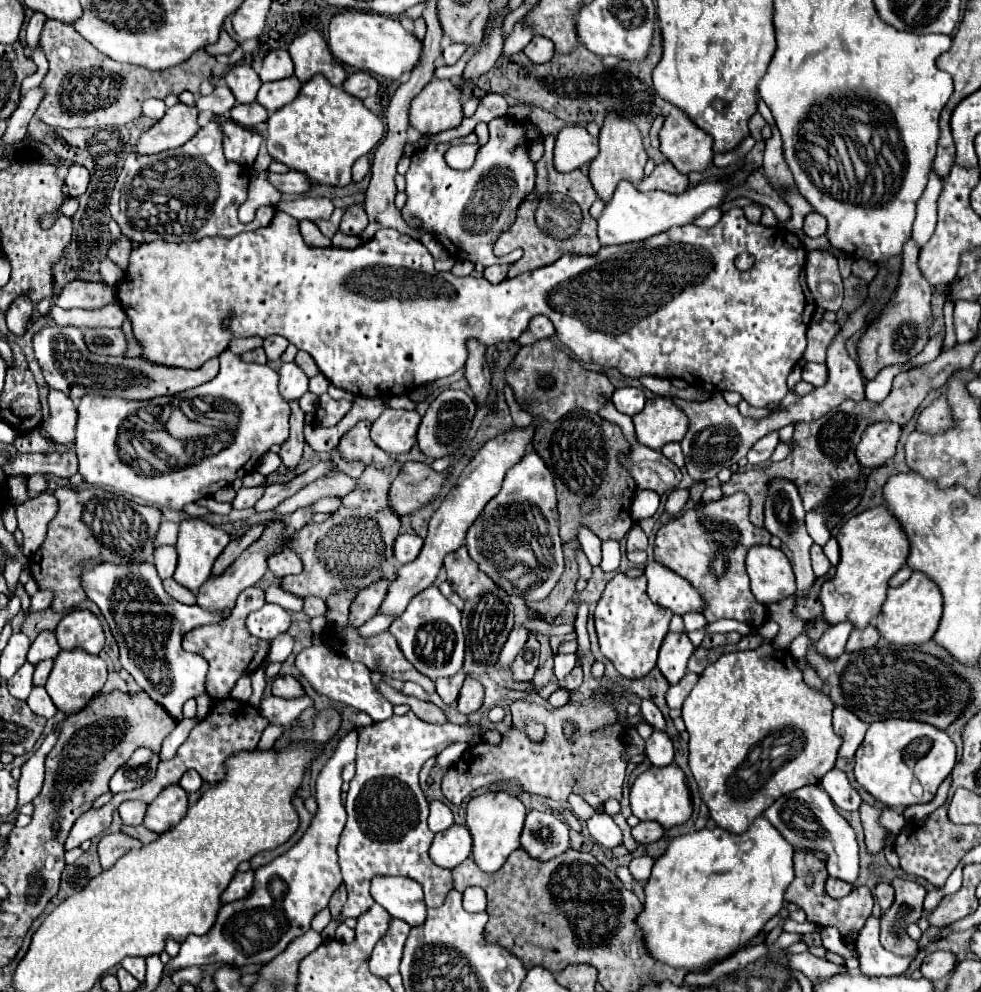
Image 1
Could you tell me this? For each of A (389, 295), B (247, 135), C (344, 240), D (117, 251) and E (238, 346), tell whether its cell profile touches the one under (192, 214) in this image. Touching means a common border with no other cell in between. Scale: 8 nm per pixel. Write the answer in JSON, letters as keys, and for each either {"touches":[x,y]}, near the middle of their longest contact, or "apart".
{"A":{"touches":[211,235]},"B":{"touches":[223,149]},"C":"apart","D":{"touches":[127,237]},"E":"apart"}

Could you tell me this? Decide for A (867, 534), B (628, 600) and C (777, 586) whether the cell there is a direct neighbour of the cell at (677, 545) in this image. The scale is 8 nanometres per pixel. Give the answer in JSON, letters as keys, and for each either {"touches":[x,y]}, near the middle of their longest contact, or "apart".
{"A":"apart","B":"apart","C":{"touches":[748,575]}}

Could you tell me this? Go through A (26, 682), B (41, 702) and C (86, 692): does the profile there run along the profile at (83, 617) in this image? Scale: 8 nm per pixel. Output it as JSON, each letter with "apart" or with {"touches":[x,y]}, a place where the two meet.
{"A":"apart","B":"apart","C":{"touches":[82,650]}}

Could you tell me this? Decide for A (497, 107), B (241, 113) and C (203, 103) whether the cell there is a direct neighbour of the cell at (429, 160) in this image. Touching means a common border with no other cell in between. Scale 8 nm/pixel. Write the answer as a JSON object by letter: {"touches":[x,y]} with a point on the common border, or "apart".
{"A":{"touches":[498,116]},"B":"apart","C":"apart"}

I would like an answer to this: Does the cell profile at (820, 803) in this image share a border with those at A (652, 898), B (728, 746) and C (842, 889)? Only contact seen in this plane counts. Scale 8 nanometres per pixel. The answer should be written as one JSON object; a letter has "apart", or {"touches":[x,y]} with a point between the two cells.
{"A":{"touches":[779,832]},"B":{"touches":[788,793]},"C":{"touches":[841,879]}}

